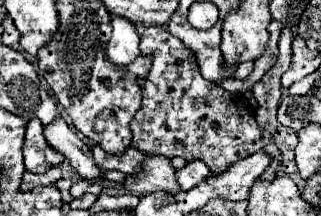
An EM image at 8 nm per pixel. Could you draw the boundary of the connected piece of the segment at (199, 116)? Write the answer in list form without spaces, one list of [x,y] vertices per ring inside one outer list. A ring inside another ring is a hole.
[[[136,24],[136,32],[140,36],[140,51],[142,54],[152,54],[152,68],[142,84],[144,98],[142,98],[142,108],[136,112],[132,120],[132,148],[152,156],[152,154],[162,154],[162,156],[182,156],[184,160],[202,160],[214,174],[226,170],[232,162],[250,156],[258,150],[262,150],[268,142],[272,142],[272,136],[268,130],[262,130],[256,124],[256,118],[252,116],[252,108],[248,100],[240,94],[226,92],[226,96],[212,96],[214,84],[204,80],[194,52],[188,50],[178,38],[174,38],[166,26],[142,26]]]

